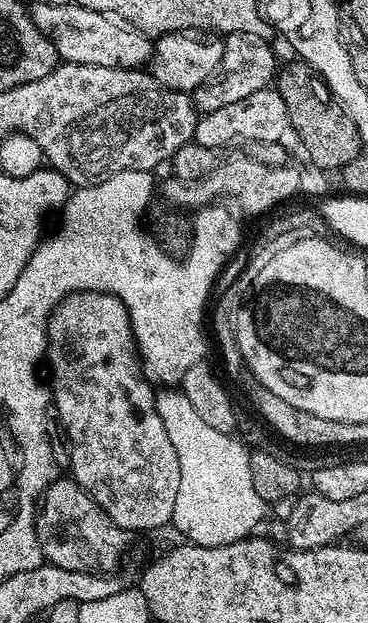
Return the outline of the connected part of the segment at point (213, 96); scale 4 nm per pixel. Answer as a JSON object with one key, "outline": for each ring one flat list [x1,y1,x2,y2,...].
{"outline":[[228,34,223,42,223,59,215,74,206,82,201,84,193,92,193,101,195,109,200,115,209,112,217,112,217,108,225,108,225,104,233,104,237,100,245,100,245,96,258,90,268,89,272,85,273,79,277,74,277,65,275,66,275,54,271,51,271,46,267,43,266,37,258,34]]}

